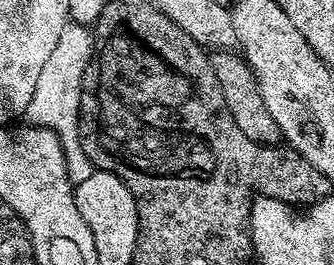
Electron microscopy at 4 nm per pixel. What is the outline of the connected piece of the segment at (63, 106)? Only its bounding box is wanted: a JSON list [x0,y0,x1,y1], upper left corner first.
[27,26,95,183]

